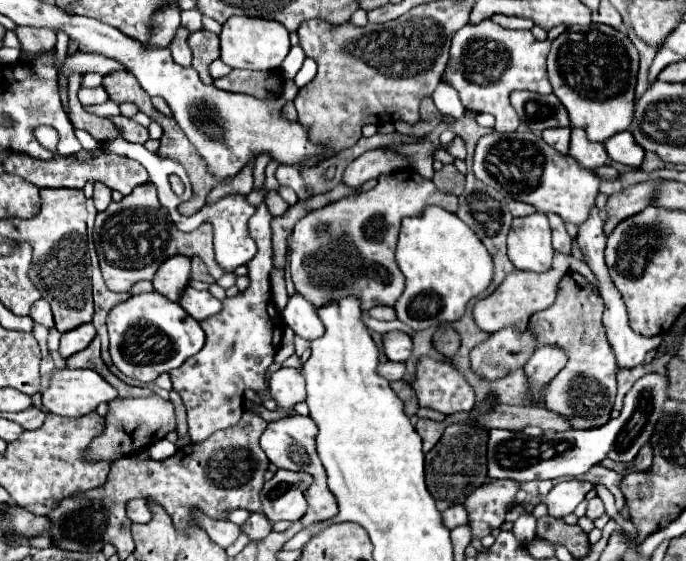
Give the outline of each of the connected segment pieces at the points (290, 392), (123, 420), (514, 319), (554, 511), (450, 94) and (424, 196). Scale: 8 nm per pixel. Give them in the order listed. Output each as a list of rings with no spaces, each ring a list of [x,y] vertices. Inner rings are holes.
[[[280,367],[270,375],[270,393],[278,407],[292,409],[296,403],[306,399],[306,389],[304,389],[304,377],[300,369],[292,367]]]
[[[144,397],[144,399],[114,399],[108,403],[108,413],[106,413],[106,427],[102,435],[98,435],[90,449],[88,449],[88,459],[90,461],[112,461],[120,455],[132,455],[134,451],[152,445],[160,439],[164,439],[166,433],[176,429],[176,417],[170,407],[170,401],[164,401],[162,397]]]
[[[556,251],[554,253],[554,263],[552,263],[552,269],[546,271],[546,273],[524,273],[524,271],[512,271],[504,283],[488,297],[480,299],[476,305],[474,305],[474,319],[478,323],[478,327],[486,333],[490,331],[498,331],[500,327],[506,327],[510,323],[518,325],[518,327],[526,327],[528,325],[528,319],[550,307],[558,295],[558,289],[560,289],[560,279],[562,275],[568,271],[568,269],[576,269],[580,271],[588,281],[594,283],[594,275],[590,275],[590,269],[586,267],[586,263],[582,259],[576,259],[574,255],[566,255],[566,253],[560,253]]]
[[[566,479],[562,483],[556,483],[548,497],[542,501],[548,507],[548,513],[554,517],[566,517],[570,515],[576,505],[586,497],[586,493],[592,489],[592,483],[580,481],[580,479]]]
[[[440,83],[440,87],[432,95],[432,101],[434,101],[434,105],[438,107],[440,113],[446,113],[454,119],[460,119],[464,115],[464,107],[458,99],[458,93],[454,89],[446,87],[446,83]]]
[[[404,169],[380,175],[378,185],[370,191],[310,211],[296,223],[290,243],[290,273],[296,291],[314,307],[322,307],[322,303],[342,295],[358,295],[364,311],[376,305],[394,307],[406,285],[394,255],[400,223],[408,215],[422,215],[424,207],[430,205],[456,213],[458,197],[438,191],[432,181],[422,179],[414,169]],[[320,223],[328,223],[328,231],[322,235],[316,233]]]

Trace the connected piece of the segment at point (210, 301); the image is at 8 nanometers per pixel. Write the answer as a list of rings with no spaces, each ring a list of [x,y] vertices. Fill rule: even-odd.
[[[186,287],[180,297],[180,305],[198,321],[204,321],[222,311],[222,303],[210,291],[198,291],[194,287]]]

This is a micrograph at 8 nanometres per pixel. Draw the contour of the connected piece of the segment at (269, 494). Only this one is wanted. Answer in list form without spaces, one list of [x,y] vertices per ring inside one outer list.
[[[278,469],[262,489],[262,513],[274,523],[280,519],[298,521],[308,511],[308,501],[304,491],[312,485],[308,473],[296,473],[288,469]]]

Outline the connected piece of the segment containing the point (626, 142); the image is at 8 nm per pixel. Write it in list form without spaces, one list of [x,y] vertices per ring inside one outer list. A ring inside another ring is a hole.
[[[622,131],[614,137],[610,137],[606,143],[604,143],[606,151],[608,151],[608,157],[612,161],[618,161],[622,165],[628,165],[628,167],[640,167],[642,161],[644,161],[644,149],[638,147],[634,135],[630,135],[630,131]]]

